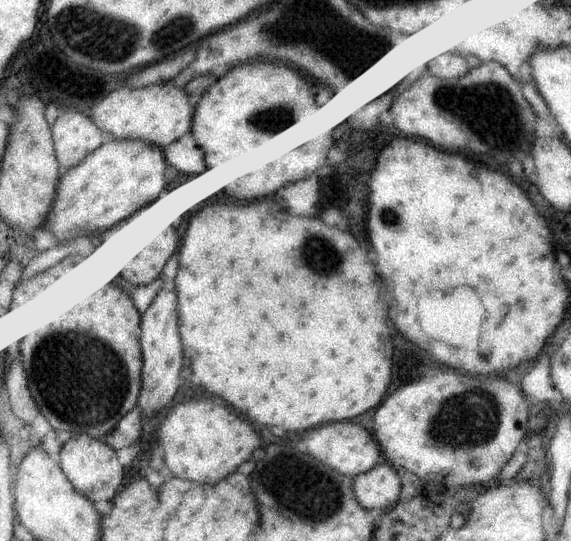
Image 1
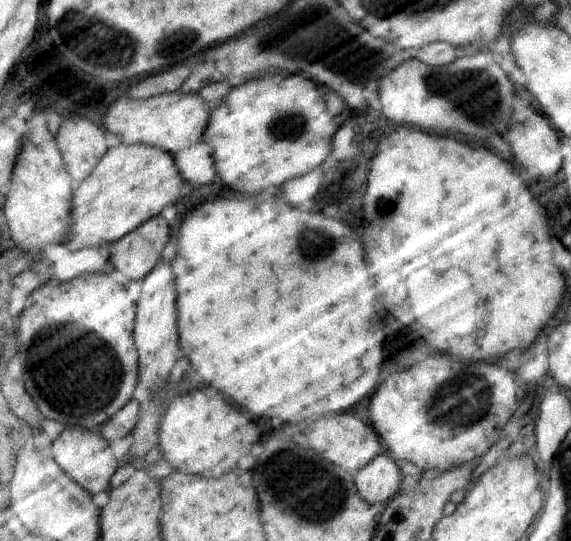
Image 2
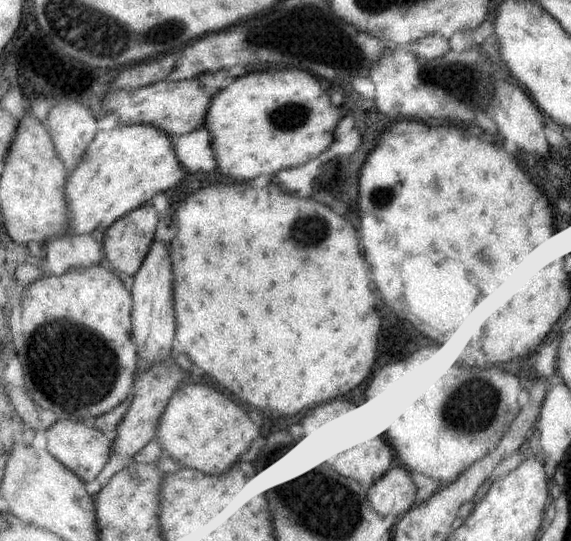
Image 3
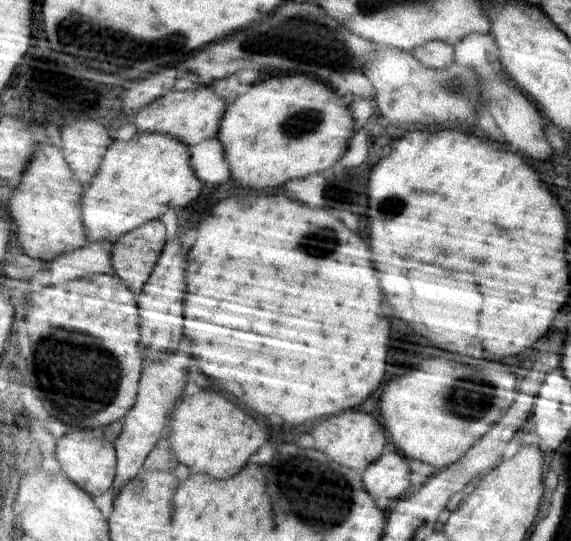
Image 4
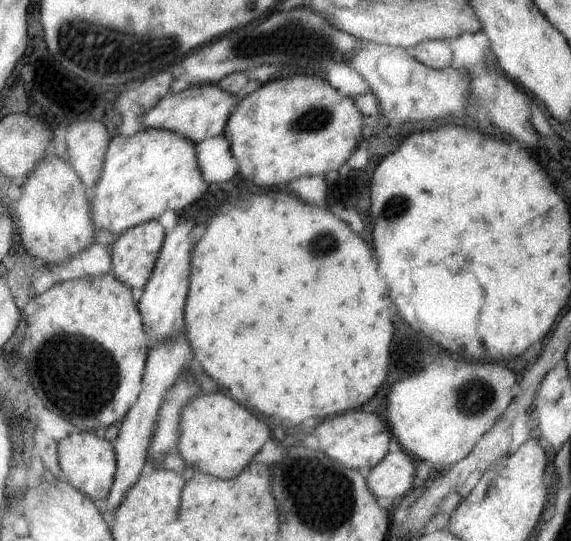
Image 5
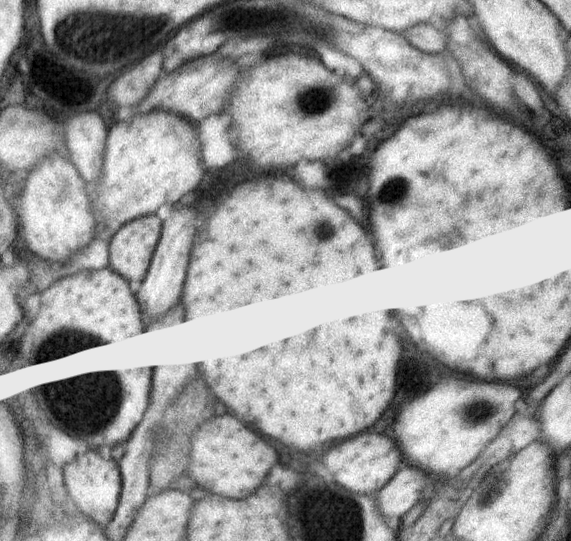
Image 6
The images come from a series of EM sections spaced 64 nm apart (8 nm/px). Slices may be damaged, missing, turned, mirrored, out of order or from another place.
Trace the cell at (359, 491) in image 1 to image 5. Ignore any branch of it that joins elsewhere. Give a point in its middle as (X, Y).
(396, 476)

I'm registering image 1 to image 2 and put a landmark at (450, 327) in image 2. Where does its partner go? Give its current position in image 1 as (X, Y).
(460, 342)

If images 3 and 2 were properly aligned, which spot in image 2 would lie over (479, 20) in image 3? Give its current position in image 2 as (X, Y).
(487, 31)

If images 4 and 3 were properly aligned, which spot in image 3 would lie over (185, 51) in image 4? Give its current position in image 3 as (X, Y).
(178, 40)

